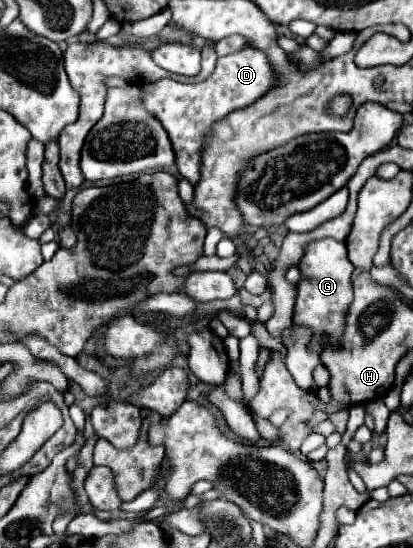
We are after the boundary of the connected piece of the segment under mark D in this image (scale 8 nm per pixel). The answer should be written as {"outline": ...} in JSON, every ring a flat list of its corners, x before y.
{"outline":[[246,47,238,53,218,57,214,73,202,83,186,85,172,79,162,79,158,83,146,85,144,105,150,113,154,113,162,121,164,129,168,131,176,153,176,165,180,175,186,177,192,185,196,185,200,181,202,149,210,127,218,123,222,117,230,115,232,111,256,103,276,85,278,85,278,75,274,73,274,67,270,65,266,53,254,47]]}

